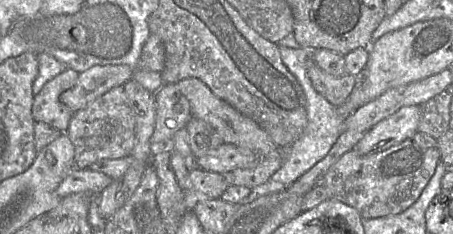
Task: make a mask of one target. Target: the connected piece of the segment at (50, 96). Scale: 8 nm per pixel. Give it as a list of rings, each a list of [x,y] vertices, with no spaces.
[[[66,69],[43,86],[33,99],[32,116],[35,122],[46,123],[61,132],[67,131],[73,113],[61,102],[60,96],[76,85],[78,76],[75,70]]]

